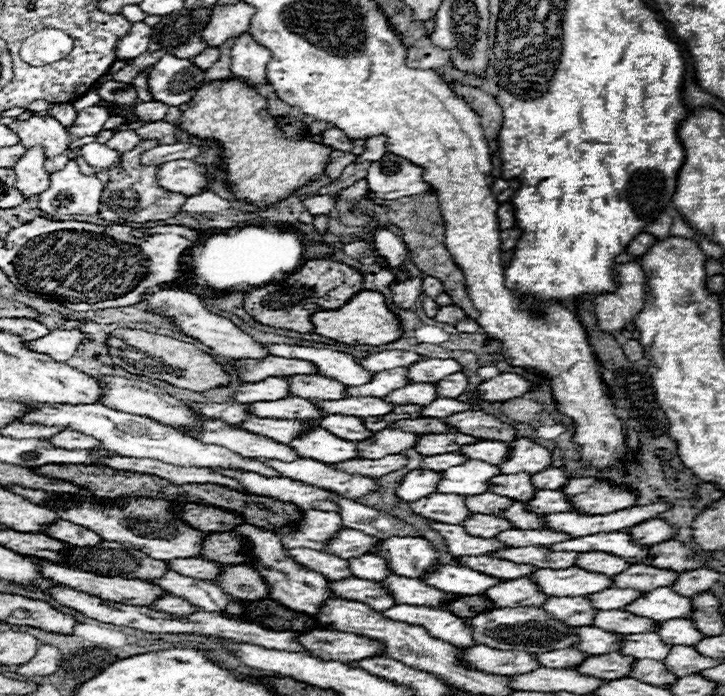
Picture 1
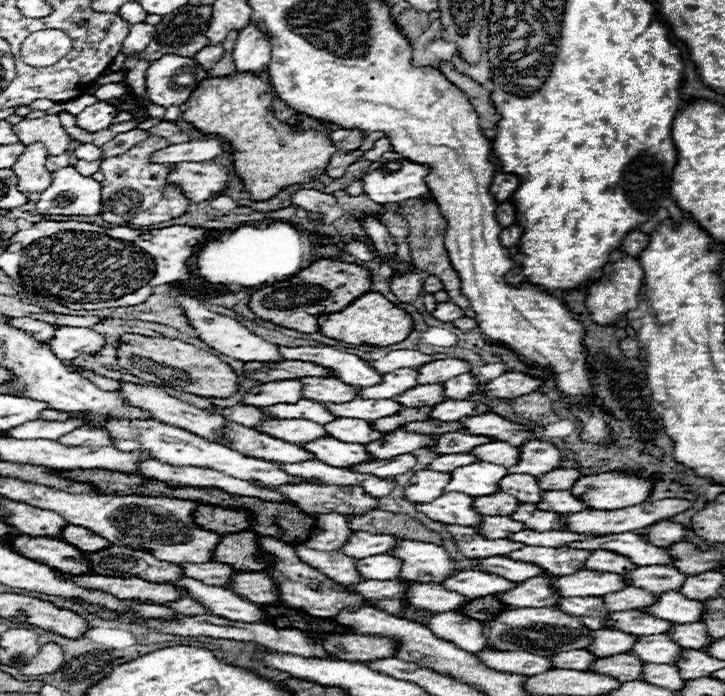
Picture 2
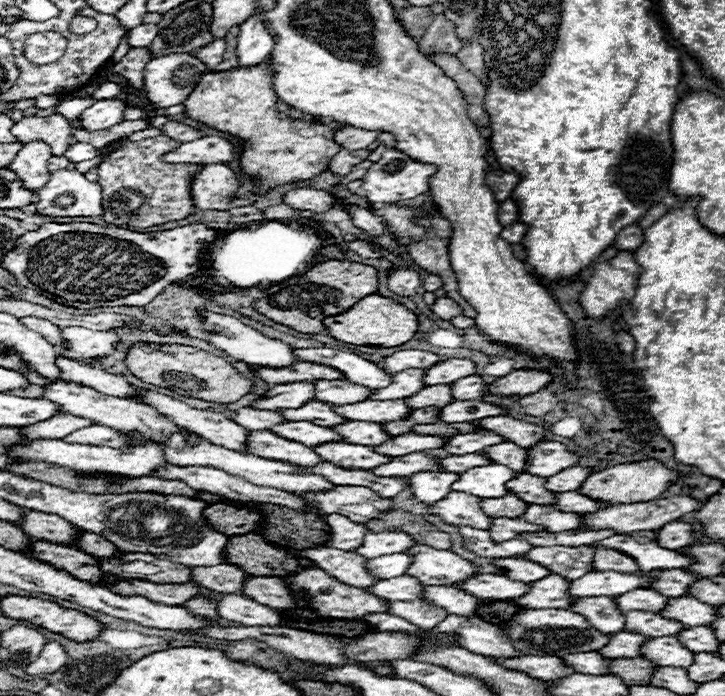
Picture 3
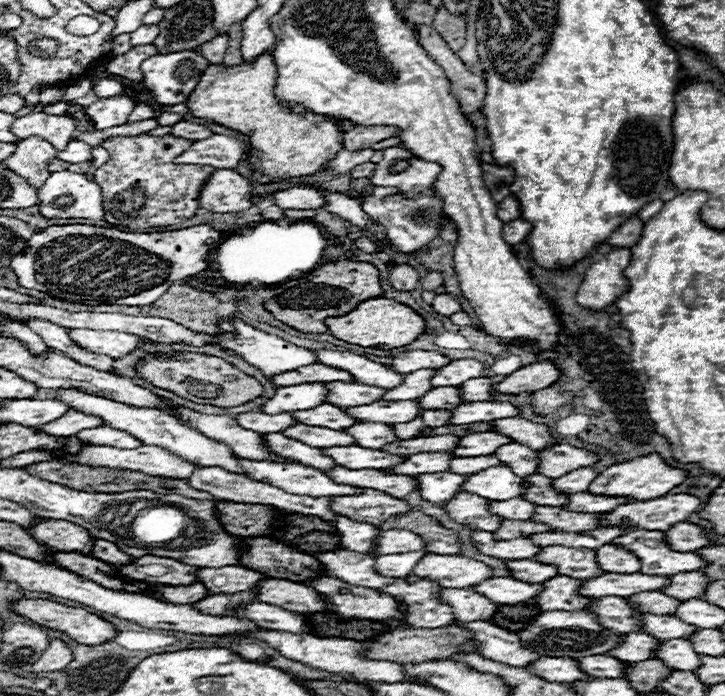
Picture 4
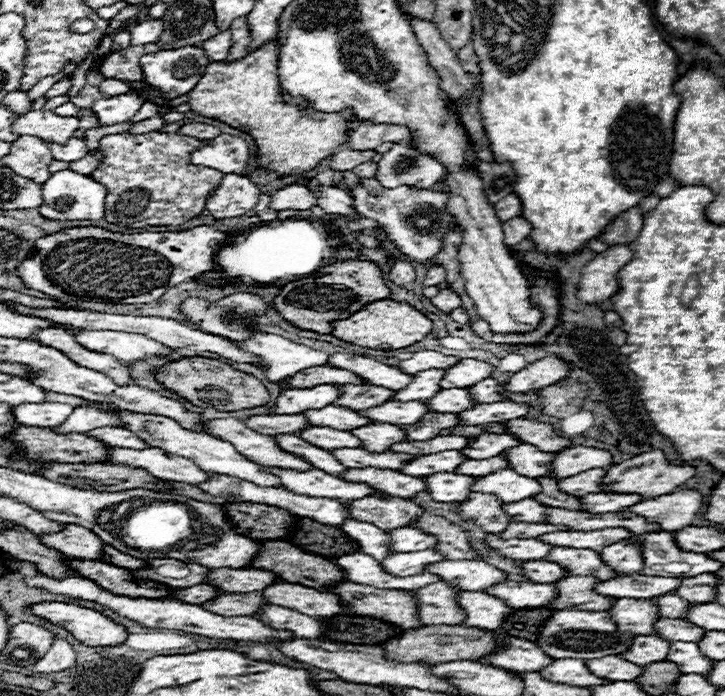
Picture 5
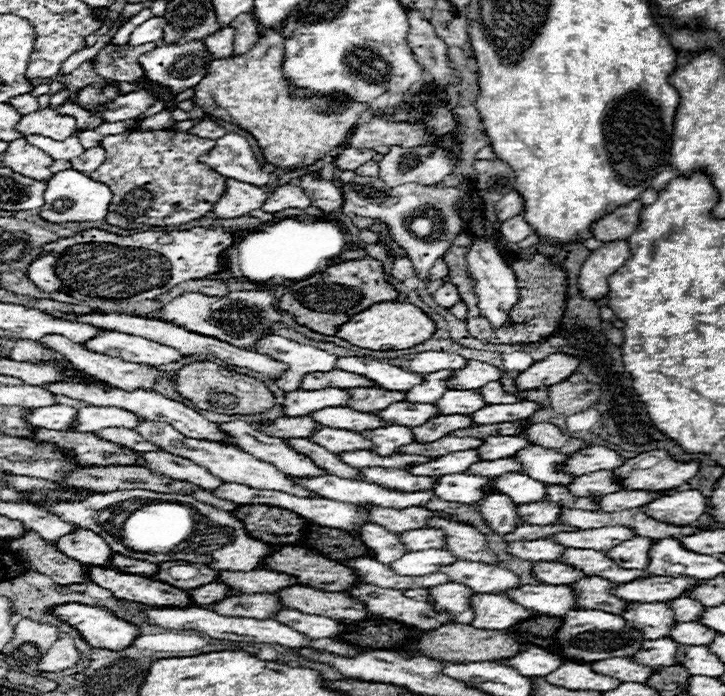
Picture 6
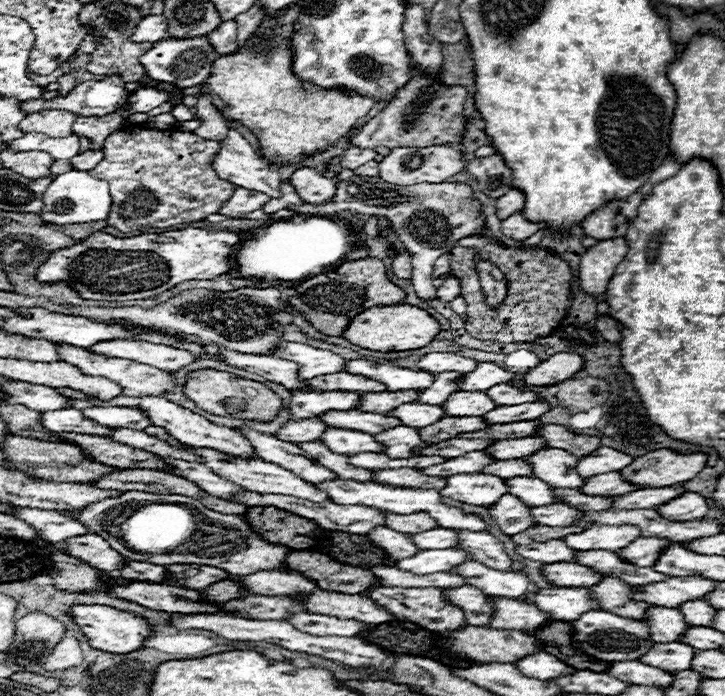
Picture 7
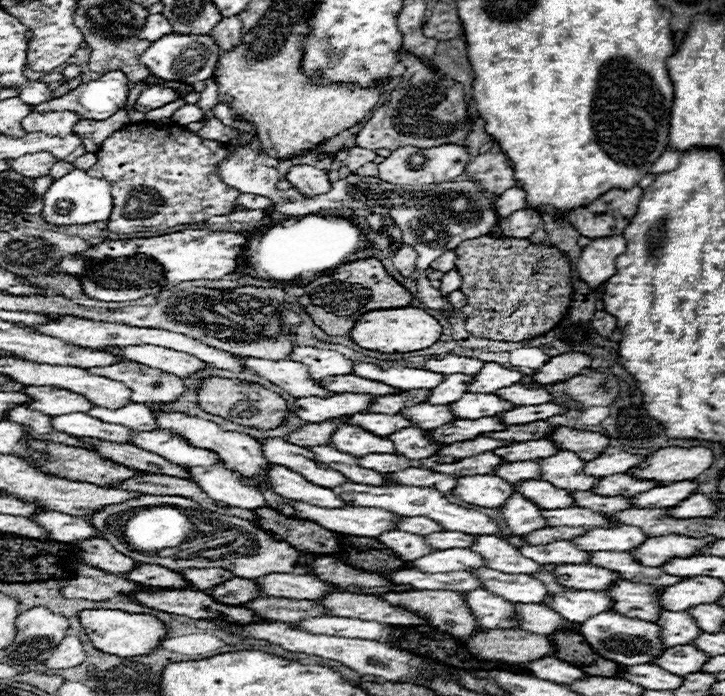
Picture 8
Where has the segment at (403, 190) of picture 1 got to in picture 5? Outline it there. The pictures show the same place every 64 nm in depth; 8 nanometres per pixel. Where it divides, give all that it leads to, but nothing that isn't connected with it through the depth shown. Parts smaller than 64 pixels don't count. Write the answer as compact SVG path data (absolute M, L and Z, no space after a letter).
M394 144L378 162L376 178L384 188L396 188L404 184L430 188L440 182L444 174L446 166L438 158L412 146Z

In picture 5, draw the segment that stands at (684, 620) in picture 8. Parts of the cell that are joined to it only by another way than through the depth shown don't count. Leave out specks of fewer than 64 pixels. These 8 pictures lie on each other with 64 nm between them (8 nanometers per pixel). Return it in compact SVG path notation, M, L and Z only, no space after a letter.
M618 598L616 606L608 612L616 618L616 624L624 632L640 634L640 636L656 636L654 624L662 618L658 606L652 602L636 602L628 598Z

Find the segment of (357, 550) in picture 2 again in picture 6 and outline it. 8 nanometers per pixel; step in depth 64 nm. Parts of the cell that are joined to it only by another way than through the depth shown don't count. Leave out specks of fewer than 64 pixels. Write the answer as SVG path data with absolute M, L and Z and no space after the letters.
M436 528L402 532L400 538L404 538L404 544L408 546L408 550L428 550L432 546L446 546L446 540L448 540L444 532Z

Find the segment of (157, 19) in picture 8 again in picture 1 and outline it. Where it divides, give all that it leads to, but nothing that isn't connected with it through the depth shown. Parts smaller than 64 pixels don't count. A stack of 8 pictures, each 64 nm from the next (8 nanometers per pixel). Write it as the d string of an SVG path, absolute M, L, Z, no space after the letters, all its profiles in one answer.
M144 22L132 24L130 32L118 42L118 48L116 48L118 58L132 60L132 58L140 56L148 48L150 36L152 36L152 26L146 26Z

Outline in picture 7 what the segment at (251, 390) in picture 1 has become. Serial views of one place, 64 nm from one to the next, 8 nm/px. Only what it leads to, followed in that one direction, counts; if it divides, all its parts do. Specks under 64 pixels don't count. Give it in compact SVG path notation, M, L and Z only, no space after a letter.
M312 392L292 394L290 414L294 418L320 418L328 410L354 410L360 404L356 392Z

